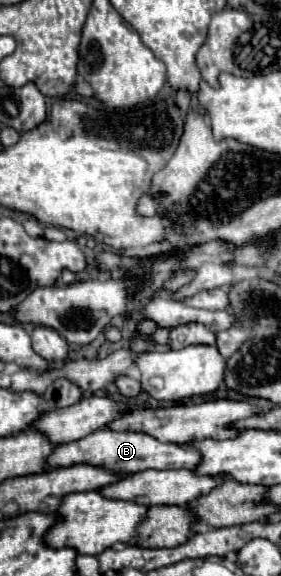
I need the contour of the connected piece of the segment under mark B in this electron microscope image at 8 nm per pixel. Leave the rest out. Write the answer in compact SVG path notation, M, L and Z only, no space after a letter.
M95 431L75 443L57 445L49 457L49 467L69 467L77 463L107 467L115 473L139 473L145 469L195 469L201 463L201 453L193 447L181 447L177 443L161 443L155 437L139 431Z

